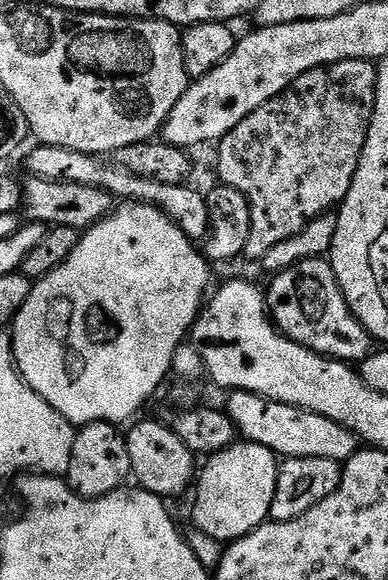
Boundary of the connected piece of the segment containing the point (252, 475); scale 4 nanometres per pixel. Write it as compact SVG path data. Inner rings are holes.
M236 442L206 457L193 484L195 505L191 508L194 527L205 530L209 538L224 542L240 540L254 528L268 523L281 460L265 446Z

